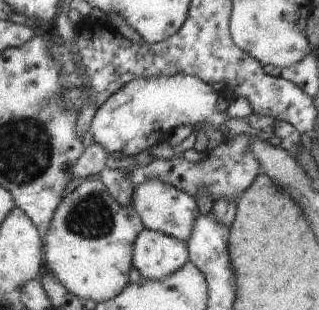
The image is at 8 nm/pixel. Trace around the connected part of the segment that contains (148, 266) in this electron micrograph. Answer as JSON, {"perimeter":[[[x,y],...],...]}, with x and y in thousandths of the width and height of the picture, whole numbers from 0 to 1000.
{"perimeter":[[[451,735],[426,768],[414,842],[445,897],[505,903],[592,842],[592,810],[574,777]]]}

